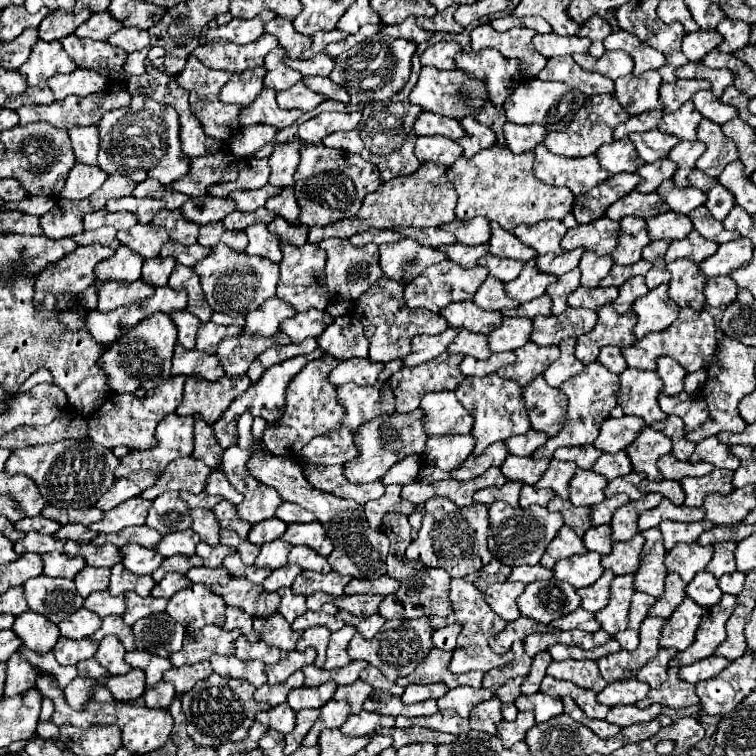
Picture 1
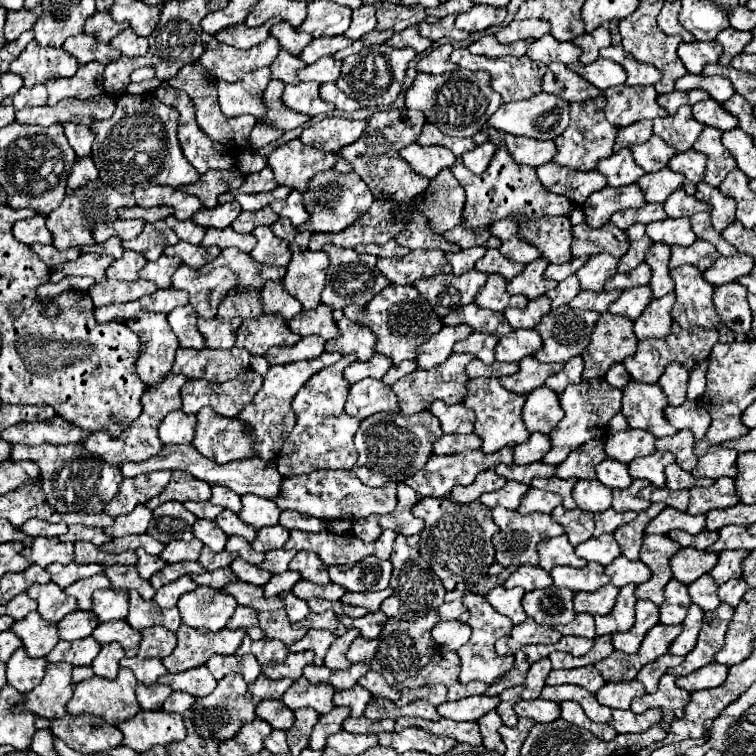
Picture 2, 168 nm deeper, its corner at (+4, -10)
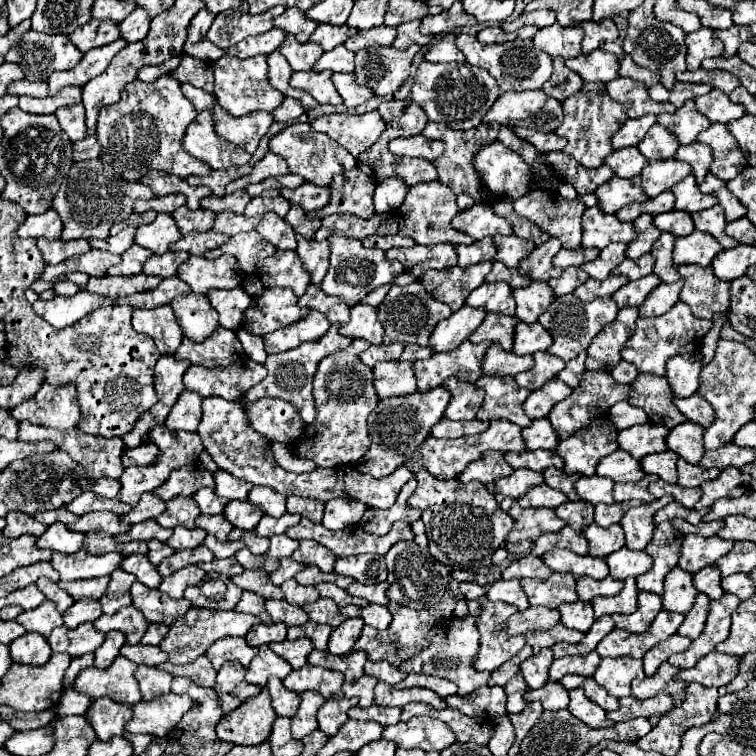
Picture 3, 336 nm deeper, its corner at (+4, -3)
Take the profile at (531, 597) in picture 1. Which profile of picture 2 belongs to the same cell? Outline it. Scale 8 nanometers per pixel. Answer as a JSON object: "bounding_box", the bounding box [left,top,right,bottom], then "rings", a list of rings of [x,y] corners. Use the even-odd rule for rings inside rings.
{"bounding_box":[522,588,576,626],"rings":[[[544,588],[544,590],[532,590],[526,592],[522,598],[522,606],[530,618],[534,618],[538,624],[558,626],[568,624],[574,620],[576,612],[572,608],[574,592],[568,588]]]}

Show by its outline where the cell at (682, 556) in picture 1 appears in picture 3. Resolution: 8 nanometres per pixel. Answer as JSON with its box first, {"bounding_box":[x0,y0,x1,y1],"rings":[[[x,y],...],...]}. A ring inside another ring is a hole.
{"bounding_box":[678,535,734,573],"rings":[[[686,535],[682,549],[680,549],[680,561],[678,565],[688,573],[698,573],[700,569],[714,565],[720,557],[730,553],[734,541],[724,541],[720,537],[704,539],[700,535]]]}

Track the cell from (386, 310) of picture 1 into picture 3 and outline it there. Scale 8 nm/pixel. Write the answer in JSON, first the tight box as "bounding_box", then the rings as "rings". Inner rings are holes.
{"bounding_box":[378,281,450,347],"rings":[[[414,281],[406,287],[392,287],[388,291],[388,295],[384,297],[384,301],[378,305],[378,317],[380,323],[384,325],[384,343],[402,343],[402,345],[422,345],[426,347],[430,341],[430,335],[436,327],[438,321],[446,319],[450,315],[450,307],[436,301],[424,287],[420,281]]]}

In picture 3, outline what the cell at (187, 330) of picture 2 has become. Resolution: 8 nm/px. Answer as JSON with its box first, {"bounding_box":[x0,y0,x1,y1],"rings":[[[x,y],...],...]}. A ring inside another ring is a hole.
{"bounding_box":[170,293,218,343],"rings":[[[190,293],[184,297],[176,297],[170,305],[174,309],[178,325],[182,327],[184,337],[188,337],[190,341],[200,343],[216,331],[218,315],[214,313],[206,295]]]}

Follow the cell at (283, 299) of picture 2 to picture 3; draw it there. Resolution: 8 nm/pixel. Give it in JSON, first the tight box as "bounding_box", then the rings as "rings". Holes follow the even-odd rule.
{"bounding_box":[260,251,310,297],"rings":[[[276,251],[272,257],[264,261],[260,281],[264,283],[266,289],[286,287],[292,289],[296,297],[302,297],[304,289],[310,283],[310,277],[294,251]]]}

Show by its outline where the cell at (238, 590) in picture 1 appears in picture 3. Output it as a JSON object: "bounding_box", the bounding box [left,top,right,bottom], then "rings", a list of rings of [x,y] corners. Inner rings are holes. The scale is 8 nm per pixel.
{"bounding_box":[232,571,284,599],"rings":[[[244,571],[240,575],[234,575],[232,581],[244,589],[244,591],[252,591],[252,593],[258,593],[262,595],[264,599],[284,599],[284,593],[280,587],[272,585],[268,581],[268,573],[264,571]]]}

